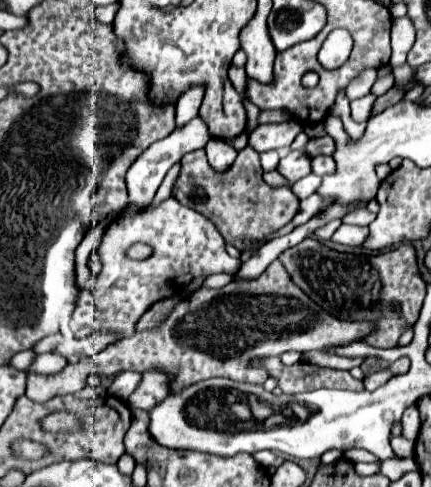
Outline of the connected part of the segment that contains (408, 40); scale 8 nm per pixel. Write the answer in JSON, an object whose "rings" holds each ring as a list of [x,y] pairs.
{"rings":[[[407,16],[393,20],[393,28],[391,28],[391,48],[393,48],[393,56],[391,56],[391,66],[403,66],[407,60],[407,52],[411,50],[415,42],[415,28],[411,24],[411,20]]]}

